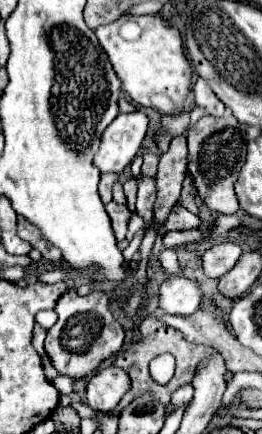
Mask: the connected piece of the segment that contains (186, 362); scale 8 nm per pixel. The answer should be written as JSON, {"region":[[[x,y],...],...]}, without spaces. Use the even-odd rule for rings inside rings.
{"region":[[[147,316],[147,318],[139,324],[139,340],[137,340],[137,342],[131,342],[123,352],[119,352],[119,356],[115,356],[115,362],[113,362],[113,364],[119,366],[119,368],[123,368],[123,370],[129,374],[129,378],[131,378],[131,388],[129,388],[129,392],[121,398],[117,410],[107,412],[107,414],[109,414],[109,416],[117,416],[117,414],[125,408],[125,404],[129,404],[133,398],[137,398],[137,396],[141,396],[141,394],[145,394],[145,392],[153,394],[153,396],[155,396],[157,400],[161,400],[163,404],[169,404],[171,394],[173,394],[179,386],[183,386],[183,384],[187,384],[187,382],[193,380],[193,376],[195,376],[195,366],[197,366],[205,356],[209,356],[209,352],[215,352],[215,350],[213,350],[213,348],[207,348],[207,346],[199,346],[199,344],[187,342],[185,336],[181,336],[181,332],[177,332],[177,330],[173,330],[173,328],[169,328],[169,326],[165,326],[165,324],[163,324],[159,318],[155,318],[155,316]],[[165,352],[169,352],[169,354],[175,356],[175,360],[177,360],[177,370],[175,370],[175,376],[171,378],[169,384],[159,386],[159,384],[151,378],[151,374],[149,374],[149,362],[151,362],[155,356],[165,354]]]}

